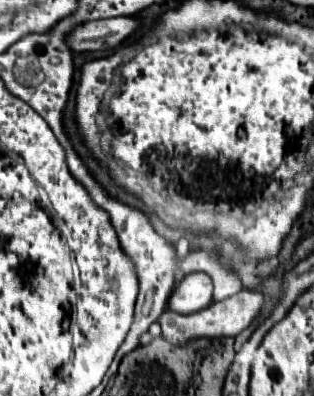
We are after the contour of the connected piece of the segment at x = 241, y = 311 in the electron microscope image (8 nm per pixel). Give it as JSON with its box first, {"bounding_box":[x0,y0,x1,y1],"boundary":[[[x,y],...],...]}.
{"bounding_box":[159,290,263,346],"boundary":[[[241,290],[237,292],[235,296],[229,296],[221,302],[213,302],[209,308],[205,310],[199,310],[195,314],[187,314],[187,316],[181,316],[181,314],[175,314],[171,310],[165,310],[159,318],[159,326],[161,326],[161,332],[163,332],[163,338],[167,342],[173,342],[173,346],[185,346],[185,342],[189,342],[189,338],[203,338],[203,336],[211,336],[211,338],[217,338],[217,336],[237,336],[243,328],[247,328],[251,324],[251,320],[259,314],[263,306],[263,296],[259,292],[253,292],[253,290]]]}

